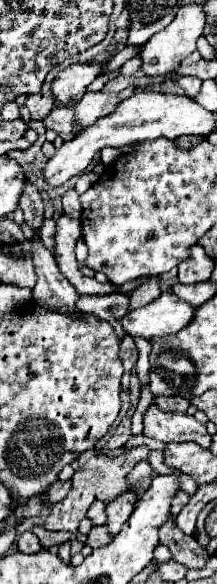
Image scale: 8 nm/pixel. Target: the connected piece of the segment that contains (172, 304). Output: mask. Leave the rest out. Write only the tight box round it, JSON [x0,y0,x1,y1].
[122,290,194,338]

